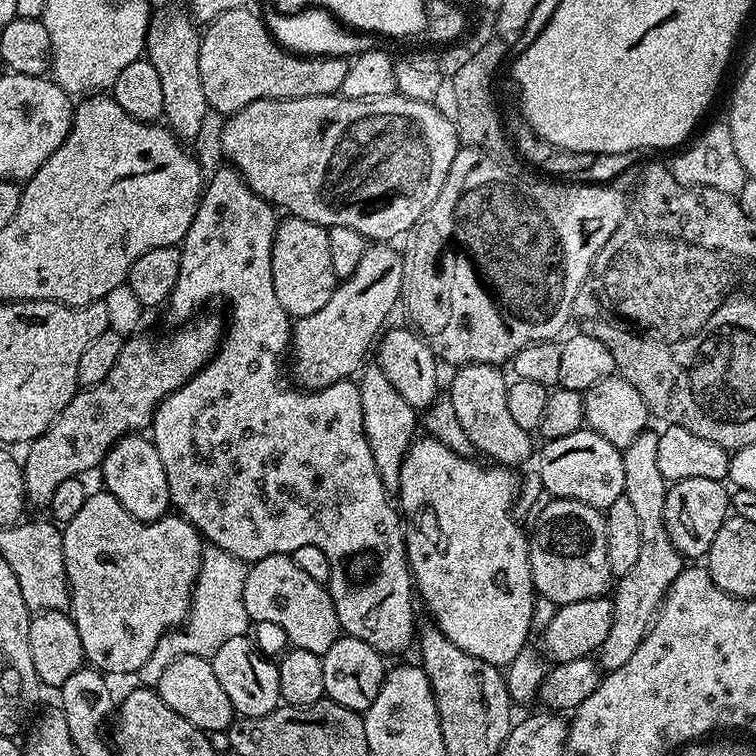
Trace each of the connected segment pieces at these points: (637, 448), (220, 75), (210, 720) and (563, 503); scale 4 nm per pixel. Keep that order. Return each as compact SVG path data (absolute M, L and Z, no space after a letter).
M645 430L642 434L638 434L638 438L634 438L634 442L630 442L630 446L623 449L623 454L622 471L626 477L623 496L630 498L637 517L642 521L642 550L630 574L619 577L614 588L616 596L611 597L614 622L610 626L606 642L602 642L598 653L599 667L605 673L626 666L626 662L634 658L634 650L638 650L642 638L652 627L656 613L660 611L660 605L668 596L670 586L678 578L680 571L686 567L685 557L681 556L674 546L664 521L669 481L664 479L662 470L658 470L657 433Z
M251 7L226 10L226 14L214 18L203 29L198 50L198 71L202 74L202 90L206 94L206 102L213 113L221 112L221 117L227 118L250 106L250 102L334 96L339 93L349 65L345 57L308 56L290 52L271 35L265 17L260 12L252 11Z
M201 656L178 658L163 671L162 678L158 680L154 690L160 695L162 702L170 706L170 710L174 710L174 714L182 714L186 722L194 722L194 726L198 726L203 732L224 734L232 725L232 703L230 698L226 698L226 690L222 690L218 678L214 675L211 659Z
M552 498L547 502L528 536L532 584L537 593L543 599L545 596L552 606L605 595L613 587L614 577L610 562L606 562L604 512L577 500Z

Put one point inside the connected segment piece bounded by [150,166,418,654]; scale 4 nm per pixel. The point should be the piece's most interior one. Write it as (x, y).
(259, 469)

